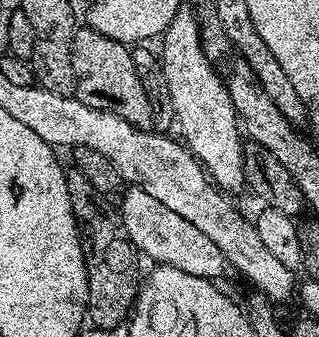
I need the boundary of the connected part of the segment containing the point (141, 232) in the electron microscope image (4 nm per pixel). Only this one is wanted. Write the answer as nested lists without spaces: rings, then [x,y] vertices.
[[[128,187],[122,196],[121,211],[125,230],[129,230],[129,238],[133,242],[136,252],[142,254],[146,259],[148,256],[149,259],[155,260],[151,262],[156,265],[177,266],[177,270],[185,270],[187,274],[197,274],[209,281],[219,278],[215,276],[221,275],[223,268],[225,269],[221,250],[217,250],[217,245],[212,239],[203,234],[201,230],[197,230],[197,226],[193,226],[193,222],[187,222],[185,218],[181,218],[181,214],[173,214],[173,210],[169,210],[169,206],[157,202],[157,198],[145,194],[145,190],[140,188]]]

